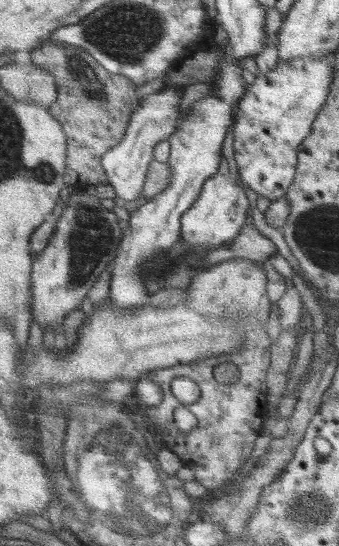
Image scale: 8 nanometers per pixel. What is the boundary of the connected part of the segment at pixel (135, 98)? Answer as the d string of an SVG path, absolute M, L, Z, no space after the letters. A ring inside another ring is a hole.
M43 41L38 48L30 52L26 58L31 60L40 69L51 73L55 79L57 91L56 102L50 106L50 112L59 117L64 134L68 137L67 144L67 176L66 185L72 191L87 191L91 186L107 183L107 173L104 172L103 156L113 147L118 146L124 140L132 120L132 113L142 107L140 98L140 86L137 86L127 76L114 74L104 69L91 55L88 55L81 47L62 43L61 41Z

